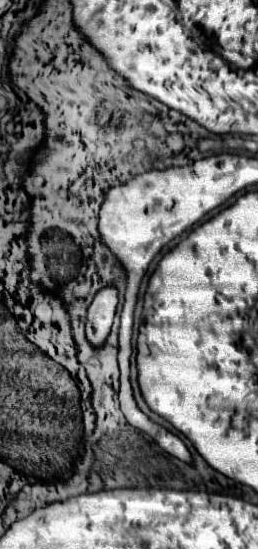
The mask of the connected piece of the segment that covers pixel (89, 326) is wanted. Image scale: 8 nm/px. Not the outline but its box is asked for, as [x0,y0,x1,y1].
[86,285,118,345]

